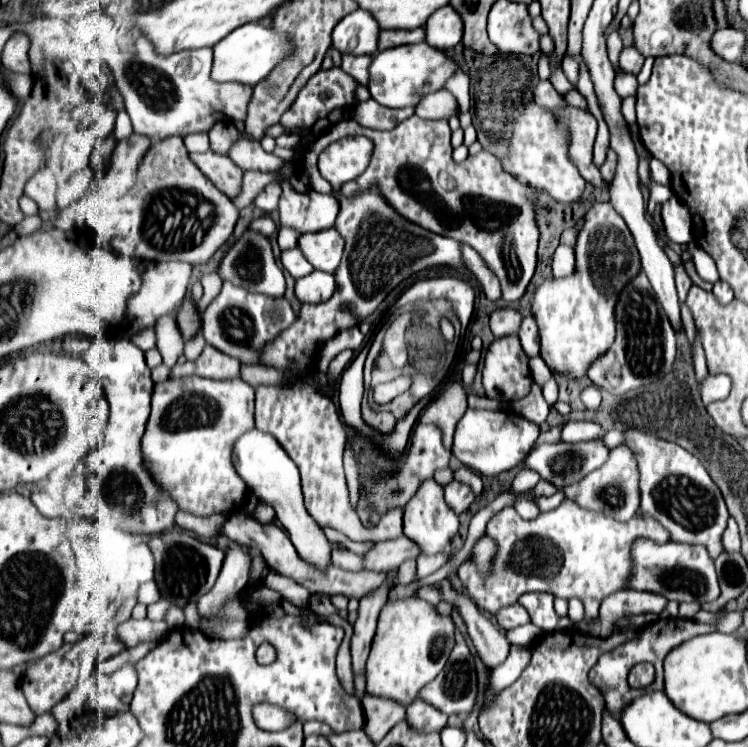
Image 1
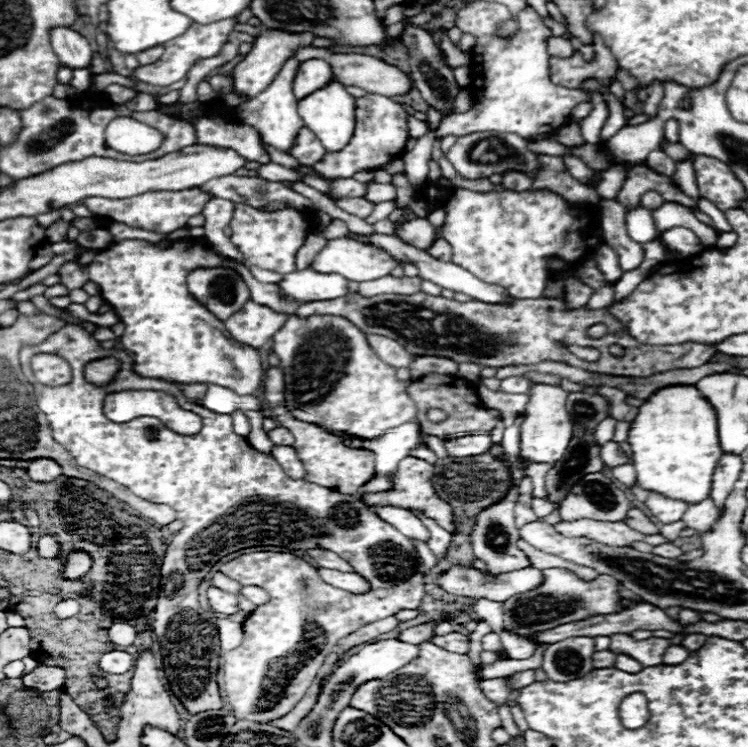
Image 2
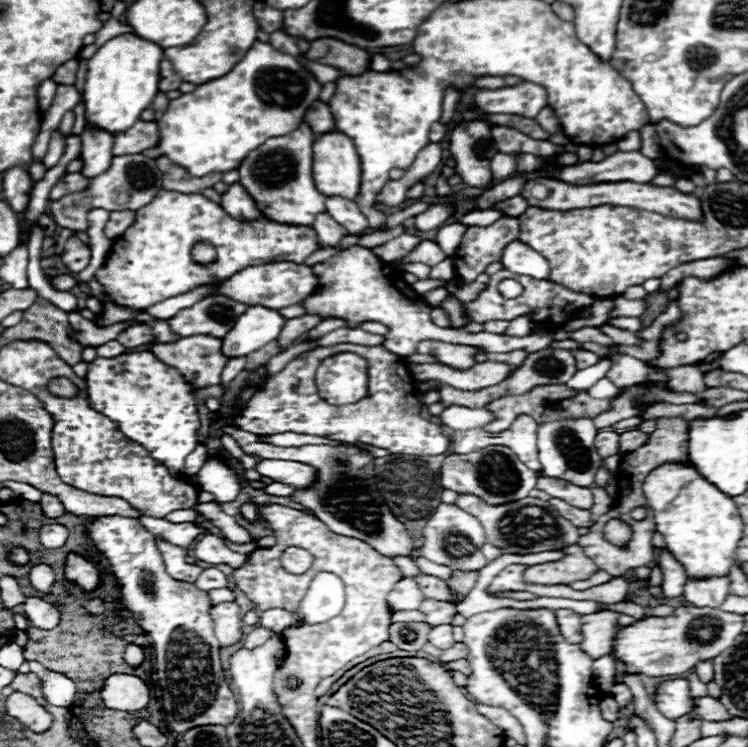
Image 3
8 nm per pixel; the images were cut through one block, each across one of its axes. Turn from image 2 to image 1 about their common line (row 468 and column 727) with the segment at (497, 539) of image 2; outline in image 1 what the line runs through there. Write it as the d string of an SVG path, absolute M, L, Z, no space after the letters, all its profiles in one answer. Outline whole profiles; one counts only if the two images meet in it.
M628 430L628 446L636 454L640 468L640 516L652 516L670 534L670 540L704 544L712 558L722 552L720 536L728 522L728 510L718 486L712 482L708 472L702 468L696 456L686 452L674 442L666 442L654 434Z

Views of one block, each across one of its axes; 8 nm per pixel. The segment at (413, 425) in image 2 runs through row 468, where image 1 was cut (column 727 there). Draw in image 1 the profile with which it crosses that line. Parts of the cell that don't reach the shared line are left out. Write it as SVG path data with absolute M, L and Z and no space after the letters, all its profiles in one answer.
M708 374L704 380L702 380L702 402L704 404L710 404L710 402L716 402L716 400L724 400L730 392L730 378L726 374Z

